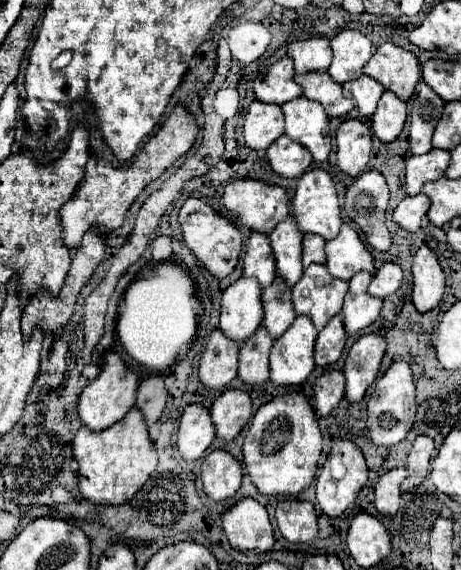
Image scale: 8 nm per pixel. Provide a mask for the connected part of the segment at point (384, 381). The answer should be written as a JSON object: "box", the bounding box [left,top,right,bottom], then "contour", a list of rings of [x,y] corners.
{"box":[367,362,415,446],"contour":[[[393,362],[389,370],[375,382],[375,390],[367,402],[367,426],[371,440],[377,446],[395,446],[399,444],[415,422],[415,382],[407,362]]]}

